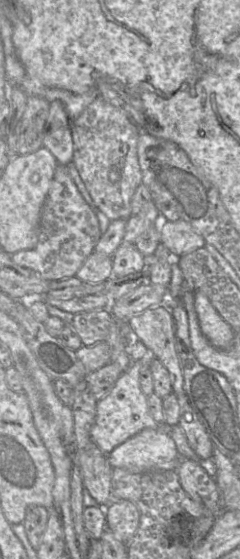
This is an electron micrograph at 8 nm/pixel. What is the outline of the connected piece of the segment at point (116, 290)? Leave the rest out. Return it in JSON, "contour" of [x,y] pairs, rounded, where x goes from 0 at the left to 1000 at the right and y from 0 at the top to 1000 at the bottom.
{"contour":[[[592,483],[525,494],[379,506],[317,492],[208,506],[183,531],[196,544],[229,546],[304,562],[413,553],[454,553],[475,538],[517,531],[596,508],[621,508],[621,494]]]}

